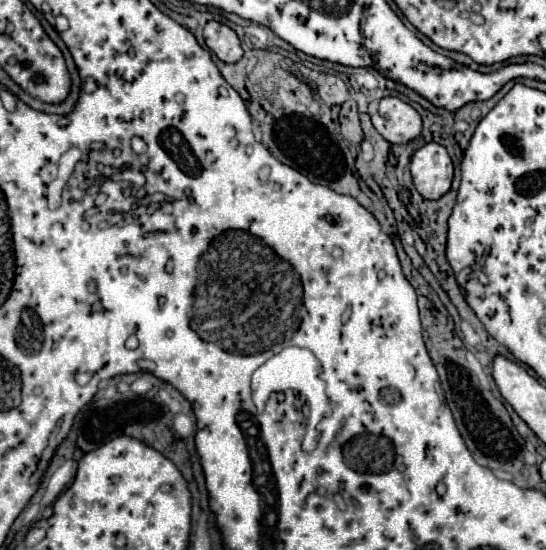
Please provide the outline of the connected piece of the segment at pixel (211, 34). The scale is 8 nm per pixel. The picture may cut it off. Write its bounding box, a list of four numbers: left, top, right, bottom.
[203,22,243,64]

